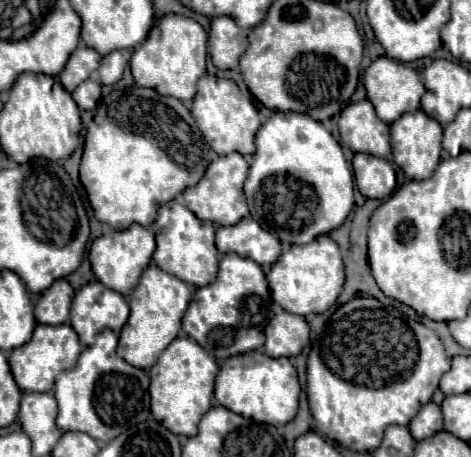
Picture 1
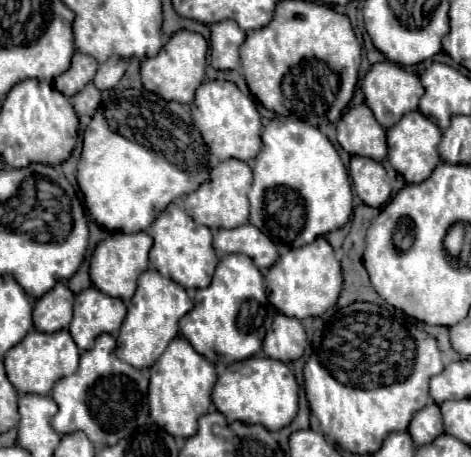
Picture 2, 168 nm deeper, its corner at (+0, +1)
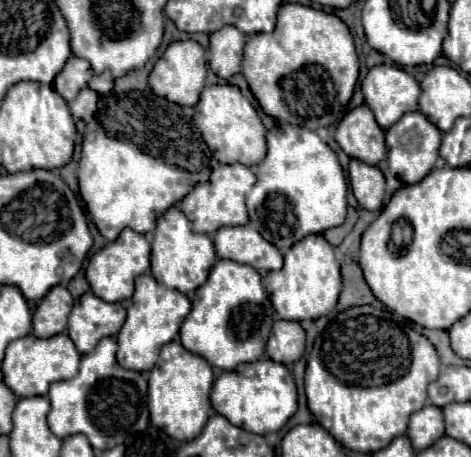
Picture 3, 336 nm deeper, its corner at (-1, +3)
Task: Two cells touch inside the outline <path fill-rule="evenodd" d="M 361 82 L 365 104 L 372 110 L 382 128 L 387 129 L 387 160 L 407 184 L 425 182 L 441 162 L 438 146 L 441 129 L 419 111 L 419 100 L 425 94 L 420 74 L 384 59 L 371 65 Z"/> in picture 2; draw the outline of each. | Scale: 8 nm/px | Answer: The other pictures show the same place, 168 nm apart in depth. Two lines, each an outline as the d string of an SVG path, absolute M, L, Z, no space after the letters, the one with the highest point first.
M384 59L371 65L361 82L364 92L365 104L372 110L374 117L384 129L394 126L403 114L419 109L419 100L425 94L422 87L420 74L406 71L404 67Z
M419 109L403 114L403 118L387 129L387 160L407 184L425 182L432 175L434 167L441 162L438 146L442 133Z

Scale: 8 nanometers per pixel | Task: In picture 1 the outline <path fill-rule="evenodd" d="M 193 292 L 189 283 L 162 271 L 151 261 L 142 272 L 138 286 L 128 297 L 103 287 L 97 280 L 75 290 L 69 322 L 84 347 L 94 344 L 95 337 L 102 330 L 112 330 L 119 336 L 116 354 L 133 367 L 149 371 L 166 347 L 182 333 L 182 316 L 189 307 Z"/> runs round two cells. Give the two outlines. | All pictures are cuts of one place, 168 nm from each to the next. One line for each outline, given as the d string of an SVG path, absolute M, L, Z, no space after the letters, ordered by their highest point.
M151 261L142 272L138 286L128 296L130 314L119 332L116 354L137 369L149 371L160 354L182 333L181 321L189 307L194 289L182 279L162 271Z
M92 280L87 285L83 285L75 290L75 296L71 303L69 322L78 334L80 344L85 347L94 344L95 337L102 330L110 329L114 334L118 335L122 327L126 325L129 314L128 297L117 291L111 291L108 287L103 287L102 283L99 283L97 280Z

